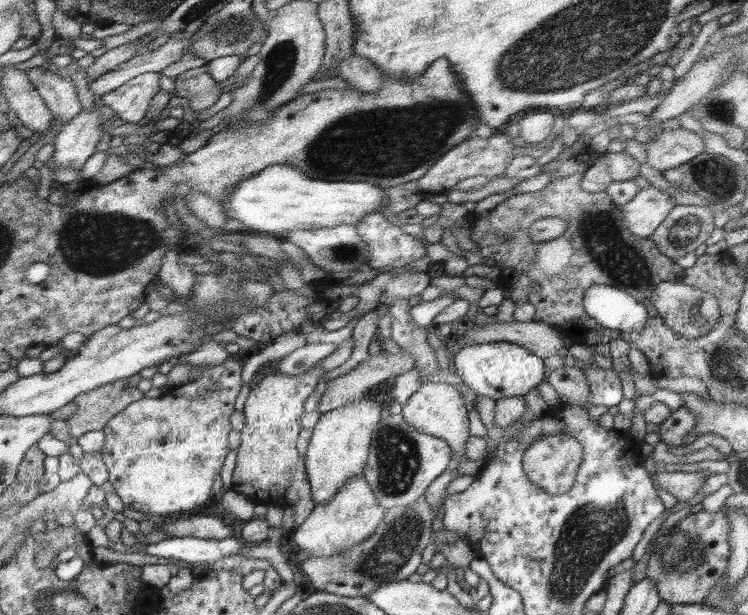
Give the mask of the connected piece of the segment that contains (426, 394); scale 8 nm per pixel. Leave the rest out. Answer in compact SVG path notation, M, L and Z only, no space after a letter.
M424 383L417 392L403 406L401 412L407 422L415 426L420 432L435 435L444 439L451 445L451 449L458 457L465 454L465 444L470 438L468 428L468 410L464 404L463 396L458 391L458 384L452 386L450 383Z

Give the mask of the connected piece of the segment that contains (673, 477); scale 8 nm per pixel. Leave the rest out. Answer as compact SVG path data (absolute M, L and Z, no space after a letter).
M703 470L697 472L656 471L653 478L655 478L656 486L675 496L678 502L682 500L686 503L703 487L710 474L711 472L703 472Z

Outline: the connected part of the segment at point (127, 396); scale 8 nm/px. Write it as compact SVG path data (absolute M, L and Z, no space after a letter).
M122 379L80 394L75 399L78 410L66 420L70 434L78 438L87 432L102 431L108 421L124 410L128 403L144 398L145 394L137 387L132 388L128 381Z

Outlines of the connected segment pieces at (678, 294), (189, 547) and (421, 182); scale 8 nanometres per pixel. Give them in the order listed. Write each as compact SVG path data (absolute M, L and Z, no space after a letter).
M664 281L656 286L651 294L651 301L659 311L659 316L672 330L684 338L700 338L718 322L720 308L718 299L706 290L675 282Z
M98 525L89 530L88 537L92 538L94 546L108 547L122 553L142 552L160 558L176 558L192 565L212 564L226 556L238 555L241 548L246 545L246 542L234 537L224 540L204 540L188 536L186 538L166 537L158 543L148 543L144 546L137 543L126 546L122 539L111 542L105 528Z
M496 133L491 138L469 138L467 141L460 142L460 145L455 149L450 150L447 154L444 154L443 158L440 158L428 170L424 177L416 180L416 187L421 194L428 193L444 193L444 191L450 191L460 182L466 178L473 178L476 176L486 176L492 178L494 176L503 177L506 173L506 169L512 163L514 153L513 138L506 134Z

